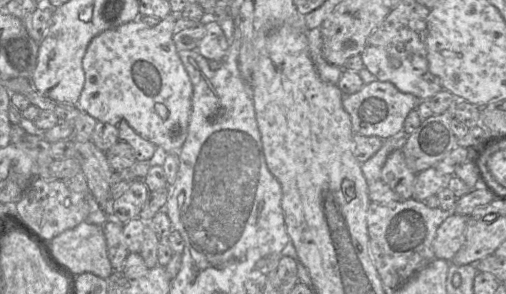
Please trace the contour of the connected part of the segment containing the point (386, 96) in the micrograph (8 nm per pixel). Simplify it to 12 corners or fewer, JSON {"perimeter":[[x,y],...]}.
{"perimeter":[[375,80],[343,96],[354,133],[386,140],[419,101]]}

